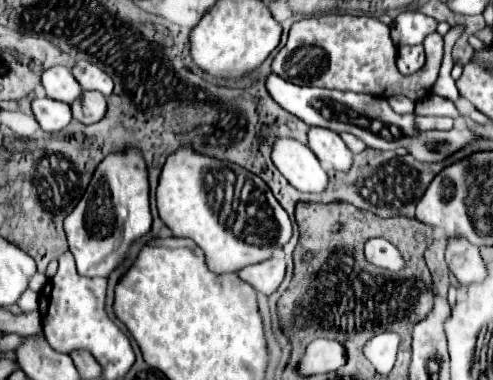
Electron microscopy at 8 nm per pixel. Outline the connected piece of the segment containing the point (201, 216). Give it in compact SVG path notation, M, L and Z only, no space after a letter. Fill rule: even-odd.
M186 146L168 156L160 174L156 202L158 214L164 220L164 224L172 230L172 234L178 238L194 240L204 250L208 268L216 274L238 272L248 264L258 264L260 260L272 256L276 248L282 248L292 238L292 222L286 210L270 192L270 188L262 182L262 178L258 178L242 166L234 166L210 156L196 154Z

